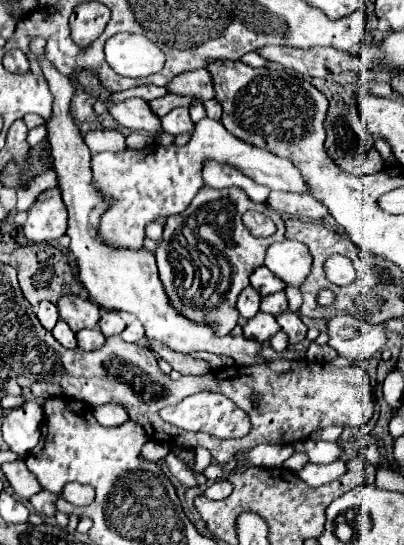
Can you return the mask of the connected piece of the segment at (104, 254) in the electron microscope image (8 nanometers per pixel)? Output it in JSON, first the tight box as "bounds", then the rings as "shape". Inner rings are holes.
{"bounds":[30,36,260,364],"shape":[[[34,36],[30,40],[30,50],[38,56],[44,78],[48,80],[50,92],[54,96],[54,106],[52,106],[52,118],[46,122],[48,130],[48,142],[52,148],[52,158],[54,158],[54,170],[58,176],[58,188],[62,190],[64,204],[68,208],[68,236],[70,236],[70,250],[76,256],[76,266],[78,266],[78,280],[80,284],[88,290],[90,298],[98,306],[104,306],[106,310],[122,310],[122,312],[132,312],[144,326],[146,338],[160,340],[168,344],[172,350],[180,354],[190,354],[190,352],[214,352],[214,354],[226,354],[236,360],[236,364],[254,364],[260,352],[260,344],[252,346],[250,340],[242,336],[218,336],[212,328],[212,324],[204,322],[194,322],[188,320],[186,316],[180,316],[172,304],[168,304],[168,294],[164,292],[164,286],[158,278],[158,268],[156,268],[156,258],[152,252],[146,248],[140,250],[130,250],[130,248],[114,248],[106,244],[100,238],[100,216],[108,210],[108,200],[104,194],[92,184],[92,168],[90,168],[90,150],[82,140],[82,134],[78,130],[78,124],[74,122],[74,116],[70,114],[70,100],[74,96],[74,84],[70,82],[68,76],[60,74],[52,62],[44,58],[46,50],[46,40]]]}

